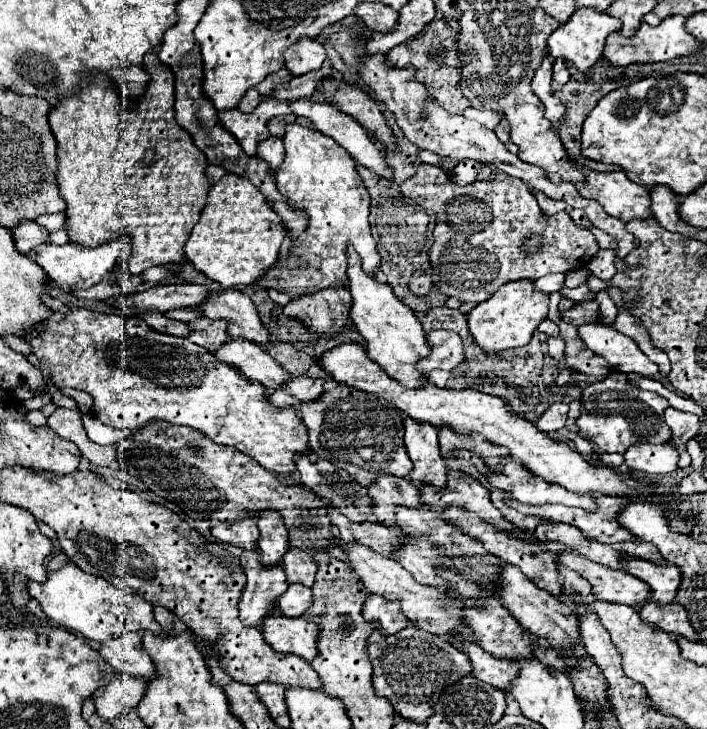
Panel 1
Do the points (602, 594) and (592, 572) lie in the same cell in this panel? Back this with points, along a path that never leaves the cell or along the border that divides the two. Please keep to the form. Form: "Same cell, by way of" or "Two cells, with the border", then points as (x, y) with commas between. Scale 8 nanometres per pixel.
Same cell, by way of (606, 575)

